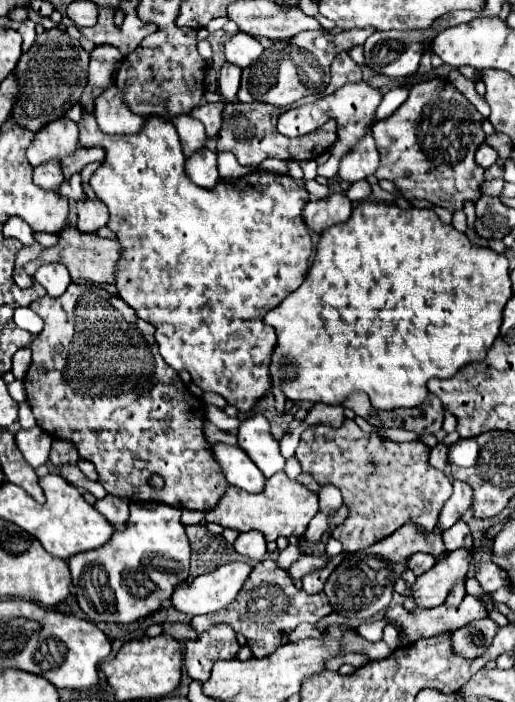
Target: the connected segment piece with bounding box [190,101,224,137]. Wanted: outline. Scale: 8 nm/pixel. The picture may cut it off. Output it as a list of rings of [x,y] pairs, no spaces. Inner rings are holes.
[[[204,103],[200,107],[196,107],[190,115],[198,121],[202,121],[202,125],[206,127],[206,135],[214,137],[220,131],[222,125],[222,111],[224,111],[224,103]]]

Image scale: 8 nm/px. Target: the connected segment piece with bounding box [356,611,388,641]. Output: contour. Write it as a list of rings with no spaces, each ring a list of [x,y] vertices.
[[[380,611],[371,617],[369,621],[359,624],[356,630],[369,641],[379,641],[383,630],[383,623],[388,624],[388,621],[386,621],[384,611]]]

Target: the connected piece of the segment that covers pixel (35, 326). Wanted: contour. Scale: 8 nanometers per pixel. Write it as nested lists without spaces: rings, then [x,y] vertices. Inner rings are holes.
[[[20,307],[20,309],[16,309],[16,313],[14,313],[14,323],[20,327],[20,329],[24,329],[24,331],[28,331],[28,333],[32,333],[32,335],[38,335],[40,331],[42,331],[42,321],[40,321],[40,317],[30,309],[30,307]]]

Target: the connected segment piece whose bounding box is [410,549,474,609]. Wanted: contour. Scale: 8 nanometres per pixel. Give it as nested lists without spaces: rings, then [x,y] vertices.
[[[466,549],[452,551],[448,553],[448,561],[438,561],[436,567],[420,575],[410,589],[416,609],[434,609],[442,605],[450,587],[456,581],[466,579],[466,573],[472,561],[474,557],[470,555],[470,551]]]

